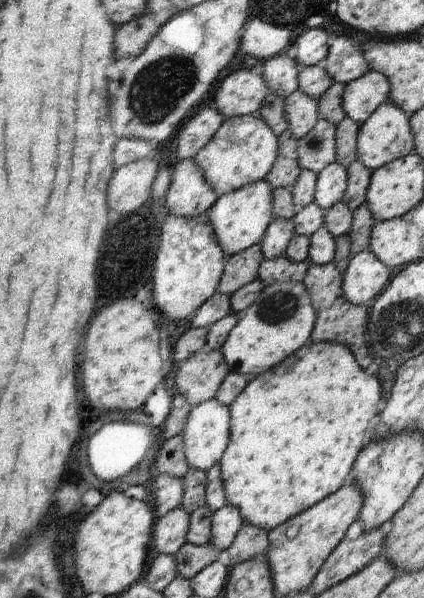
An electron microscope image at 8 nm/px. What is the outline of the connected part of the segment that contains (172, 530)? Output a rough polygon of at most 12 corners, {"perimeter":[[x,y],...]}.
{"perimeter":[[180,506],[156,520],[153,555],[176,556],[190,514]]}

